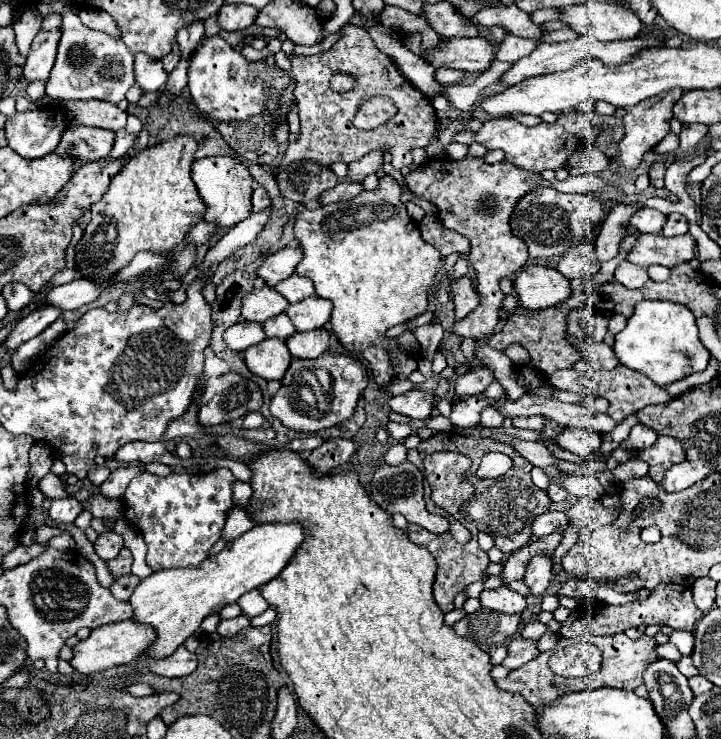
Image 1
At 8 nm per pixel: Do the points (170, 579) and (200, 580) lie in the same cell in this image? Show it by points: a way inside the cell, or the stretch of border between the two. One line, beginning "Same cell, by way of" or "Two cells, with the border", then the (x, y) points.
Same cell, by way of (186, 589)

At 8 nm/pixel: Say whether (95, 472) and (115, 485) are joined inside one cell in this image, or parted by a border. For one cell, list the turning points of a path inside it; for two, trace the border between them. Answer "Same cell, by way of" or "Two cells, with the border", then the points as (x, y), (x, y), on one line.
Two cells, with the border (99, 488), (108, 479), (108, 476), (111, 474), (111, 472)

